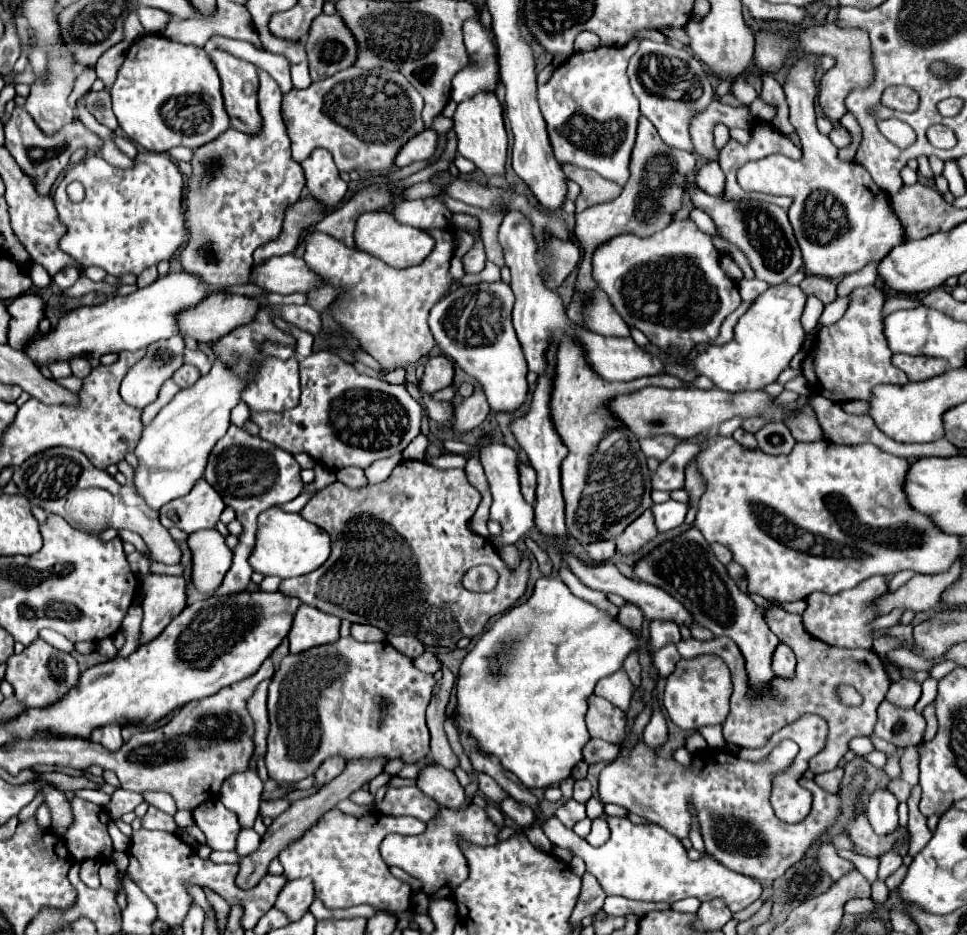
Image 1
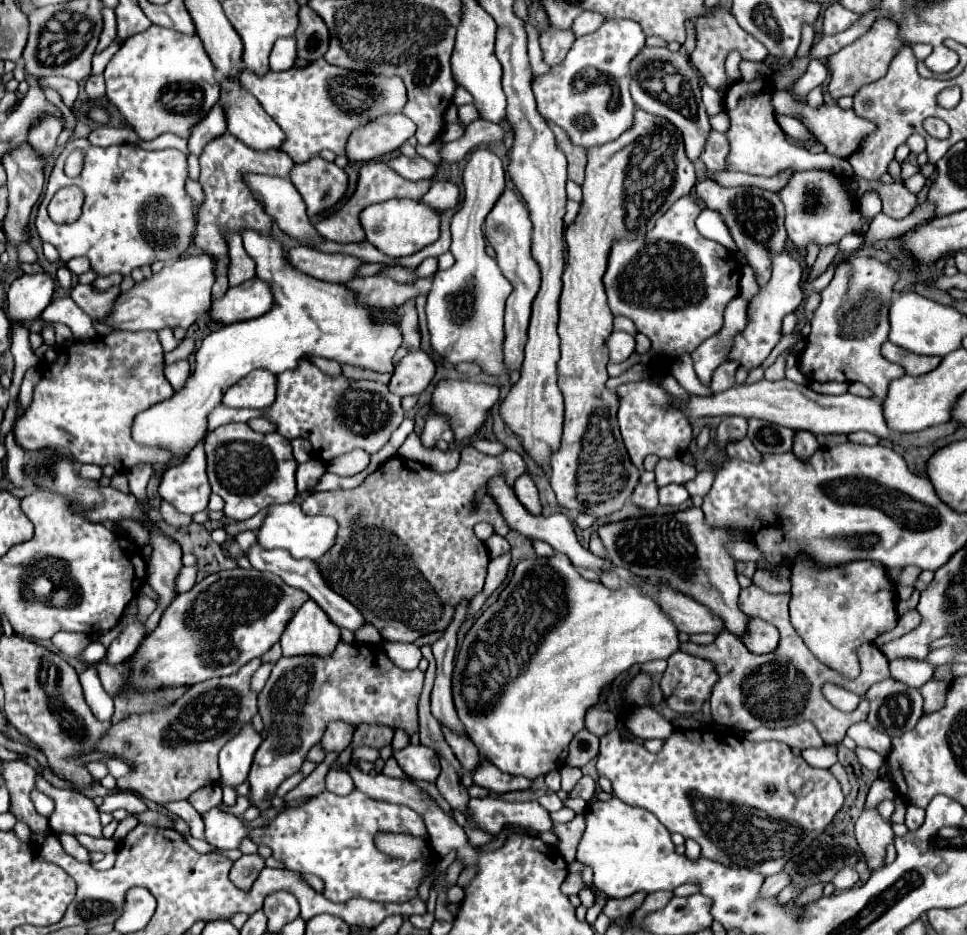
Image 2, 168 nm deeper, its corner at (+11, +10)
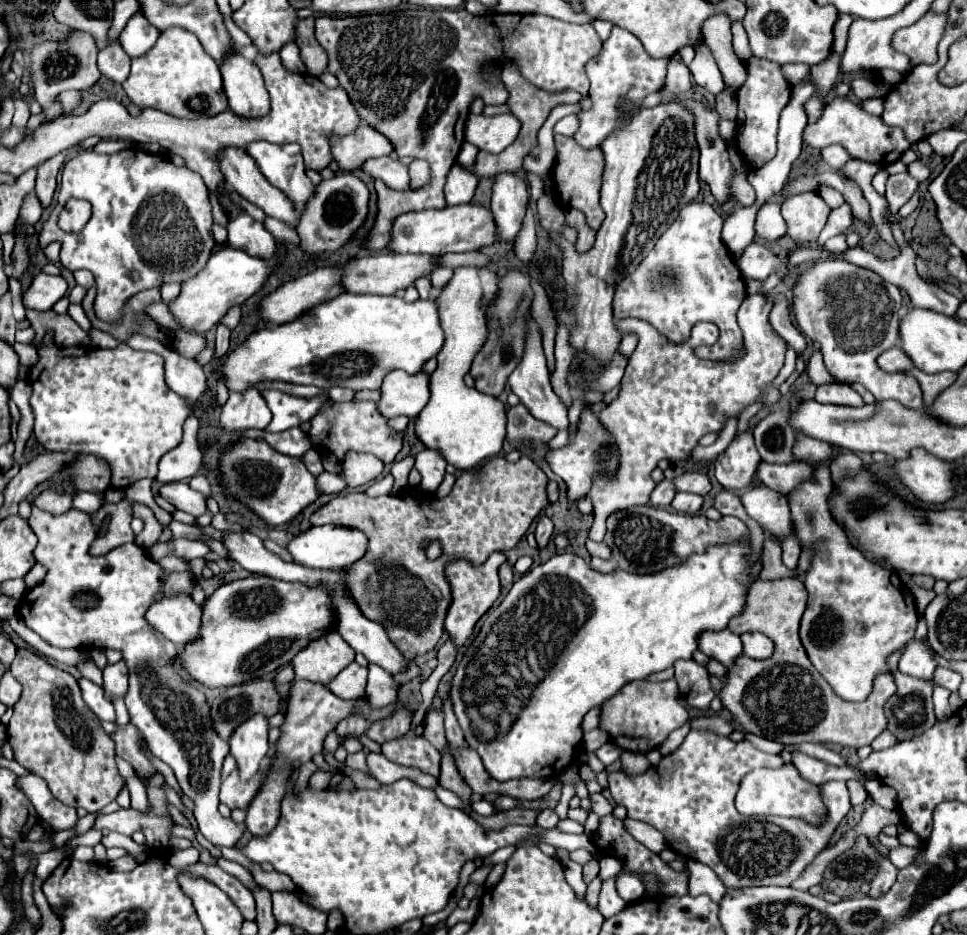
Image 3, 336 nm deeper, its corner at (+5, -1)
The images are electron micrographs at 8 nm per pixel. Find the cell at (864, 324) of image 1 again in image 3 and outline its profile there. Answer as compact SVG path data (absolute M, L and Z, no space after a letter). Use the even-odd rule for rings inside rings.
M824 260L824 262L816 262L812 264L808 270L804 270L794 288L792 288L792 314L796 318L798 328L804 332L804 336L808 336L812 342L820 344L820 352L824 356L824 364L828 368L828 372L838 380L838 382L860 382L864 388L868 388L874 398L878 402L882 400L902 400L902 404L906 404L908 408L914 410L922 410L924 402L922 402L922 390L920 384L906 374L886 374L878 368L876 358L896 346L896 340L900 338L900 308L902 308L902 296L900 296L900 288L886 282L882 276L878 276L872 270L866 268L858 268L854 264L846 264L844 260Z

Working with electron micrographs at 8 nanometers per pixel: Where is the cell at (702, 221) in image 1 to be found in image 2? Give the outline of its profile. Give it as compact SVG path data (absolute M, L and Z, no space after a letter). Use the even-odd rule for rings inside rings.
M702 209L702 213L696 219L696 227L698 227L698 231L700 231L702 237L720 243L720 245L723 245L730 252L737 251L736 244L732 241L732 235L728 233L728 227L720 221L720 215L716 211Z

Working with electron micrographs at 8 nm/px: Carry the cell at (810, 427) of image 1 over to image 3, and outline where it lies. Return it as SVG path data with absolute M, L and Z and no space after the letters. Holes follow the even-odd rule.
M816 466L816 472L818 472L818 480L814 480L814 484L802 484L800 492L792 492L788 496L792 518L802 546L812 544L816 548L816 554L812 558L812 568L804 578L804 584L808 588L808 606L800 622L800 642L814 668L826 678L826 682L842 700L864 702L872 692L874 678L878 674L890 672L886 664L888 656L896 650L902 650L914 638L918 610L910 588L900 580L898 572L888 570L876 562L870 562L858 548L854 548L848 542L846 532L836 524L836 520L830 516L828 510L826 498L832 490L830 470L826 466L822 468Z

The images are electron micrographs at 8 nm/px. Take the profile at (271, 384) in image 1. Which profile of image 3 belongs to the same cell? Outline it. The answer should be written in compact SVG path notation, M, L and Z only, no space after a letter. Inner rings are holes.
M256 388L244 392L228 390L228 400L220 412L220 430L226 438L238 438L244 430L264 430L272 420L262 394Z

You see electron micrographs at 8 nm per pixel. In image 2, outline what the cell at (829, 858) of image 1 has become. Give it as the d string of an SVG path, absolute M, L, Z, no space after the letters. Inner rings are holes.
M842 867L836 873L836 877L834 877L832 883L834 883L834 887L838 891L846 891L846 889L850 889L850 887L854 887L858 883L858 873L854 871L854 867Z

